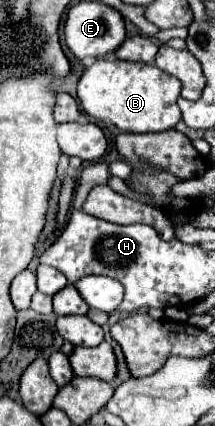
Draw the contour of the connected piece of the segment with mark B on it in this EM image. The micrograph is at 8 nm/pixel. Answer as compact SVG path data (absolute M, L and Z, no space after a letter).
M97 59L85 69L77 85L77 97L89 117L111 121L121 131L132 133L173 129L181 119L181 111L177 107L179 93L179 79L167 75L159 67L119 59Z

